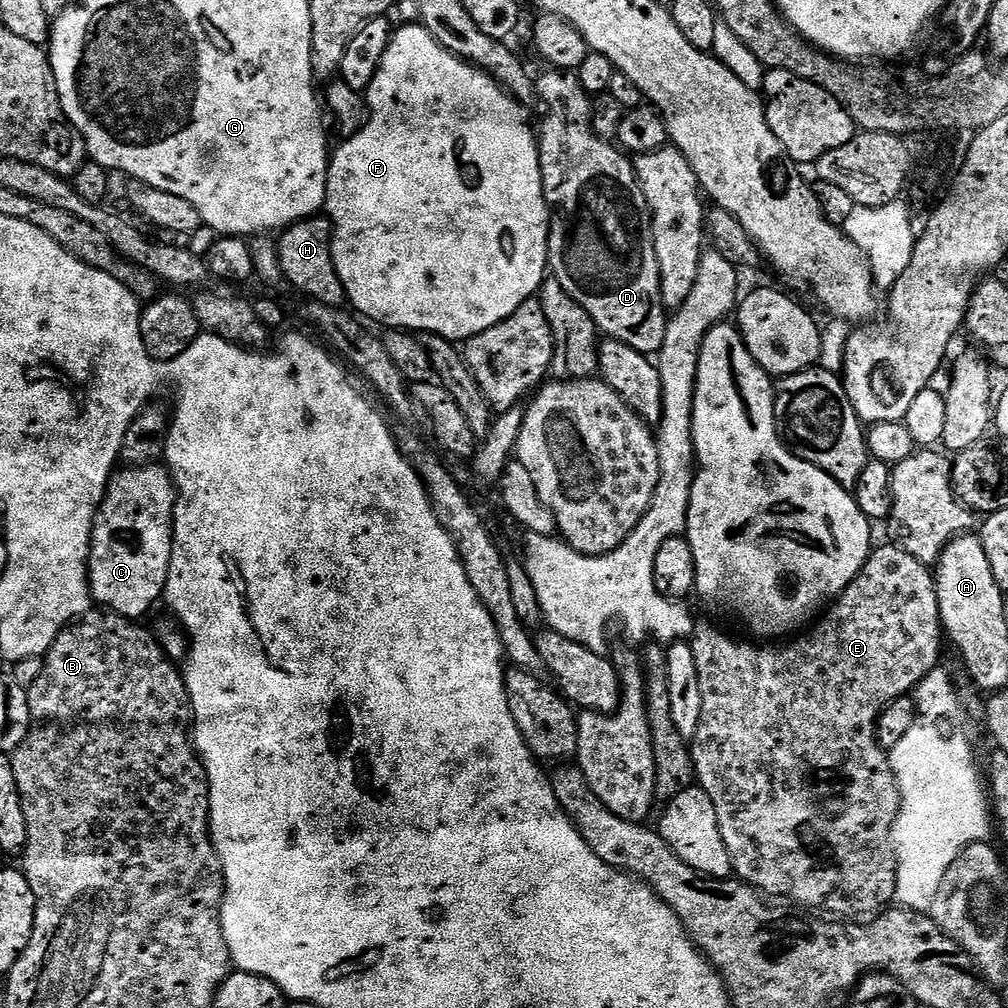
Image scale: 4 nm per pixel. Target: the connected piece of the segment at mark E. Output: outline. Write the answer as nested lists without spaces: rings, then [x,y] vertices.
[[[892,542],[887,543],[888,544],[882,545],[881,548],[880,545],[873,547],[872,553],[868,555],[868,560],[864,563],[864,568],[861,572],[859,572],[859,574],[848,583],[848,585],[844,588],[844,591],[836,597],[831,607],[829,607],[827,611],[825,611],[823,615],[821,615],[819,619],[817,619],[815,623],[807,629],[807,631],[800,634],[805,634],[805,636],[797,635],[795,638],[789,639],[784,643],[752,642],[756,644],[747,644],[744,640],[735,640],[734,637],[727,636],[722,629],[715,628],[712,624],[697,623],[690,637],[690,643],[692,649],[694,650],[694,660],[698,662],[698,678],[702,682],[702,718],[698,722],[698,730],[696,731],[695,738],[690,741],[690,747],[692,749],[692,757],[694,758],[696,778],[699,787],[704,788],[706,790],[706,794],[710,794],[710,802],[714,802],[714,810],[718,810],[718,822],[720,823],[720,829],[722,830],[722,838],[730,850],[733,873],[735,873],[739,879],[743,880],[745,884],[751,884],[753,888],[759,890],[765,897],[773,898],[772,896],[785,896],[786,899],[793,900],[796,904],[801,904],[801,906],[796,905],[801,909],[819,910],[821,913],[831,914],[836,918],[872,918],[885,911],[885,909],[887,909],[889,905],[896,900],[897,863],[894,855],[894,849],[892,847],[892,828],[896,825],[896,819],[900,813],[900,786],[896,781],[896,774],[892,769],[892,761],[889,753],[883,748],[880,744],[880,739],[876,736],[876,723],[880,721],[880,715],[884,713],[884,708],[887,704],[894,702],[899,698],[899,696],[909,695],[909,693],[913,690],[920,687],[920,683],[922,683],[922,681],[924,681],[930,673],[937,671],[939,664],[936,663],[940,660],[940,647],[942,647],[943,644],[946,644],[946,633],[940,622],[940,607],[938,606],[936,578],[933,569],[929,567],[929,565],[923,564],[923,562],[918,558],[914,558],[914,554],[910,554],[906,551],[906,549],[897,546]]]

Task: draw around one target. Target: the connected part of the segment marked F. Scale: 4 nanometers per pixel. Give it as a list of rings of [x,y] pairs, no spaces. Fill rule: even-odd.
[[[408,22],[403,26],[405,28],[397,27],[393,31],[378,74],[374,74],[366,89],[364,127],[356,135],[347,137],[337,152],[335,149],[328,165],[326,215],[332,222],[332,261],[344,286],[347,303],[361,317],[377,320],[388,330],[407,330],[413,334],[441,336],[453,342],[467,342],[471,336],[482,334],[482,330],[498,326],[498,322],[510,318],[518,306],[533,299],[546,279],[544,271],[549,271],[550,209],[544,199],[538,132],[535,127],[532,129],[529,109],[489,72],[456,56],[449,48],[443,48],[423,23]]]

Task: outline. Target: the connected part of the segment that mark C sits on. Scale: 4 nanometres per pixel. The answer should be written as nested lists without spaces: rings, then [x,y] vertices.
[[[159,463],[148,464],[144,468],[124,466],[109,479],[108,491],[100,503],[100,511],[96,513],[88,553],[90,596],[95,603],[97,600],[101,604],[101,609],[117,612],[119,616],[144,618],[140,616],[146,615],[151,610],[152,603],[163,597],[172,561],[172,533],[177,511],[176,481],[168,468]]]

